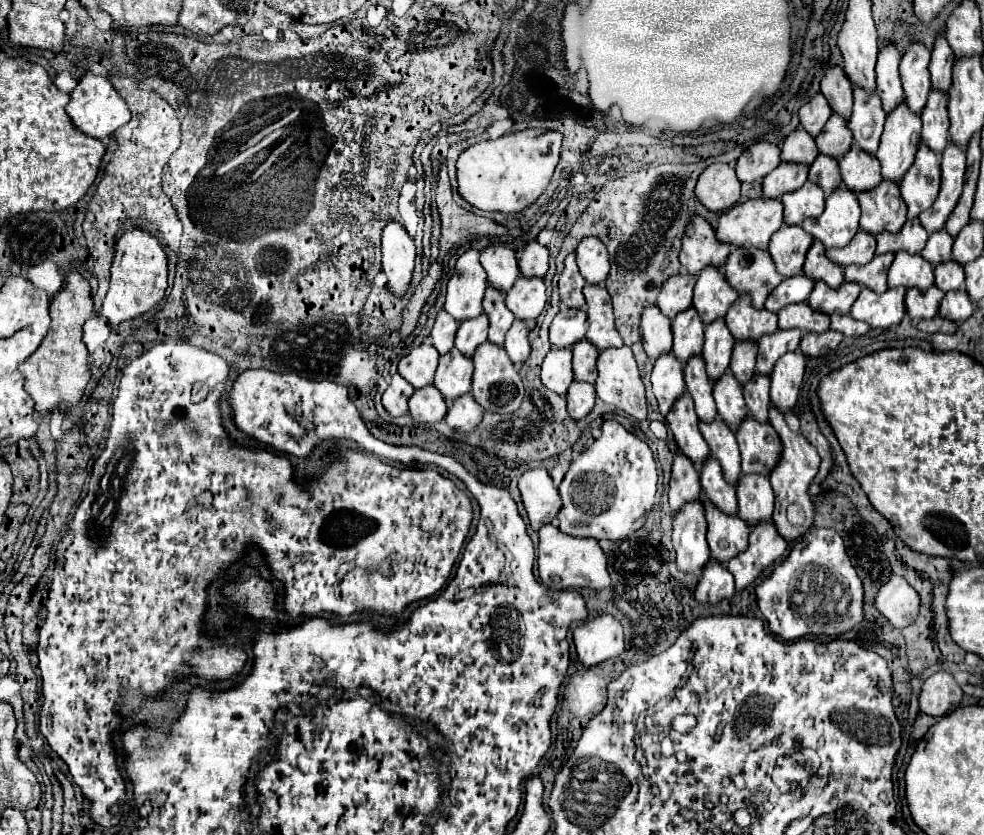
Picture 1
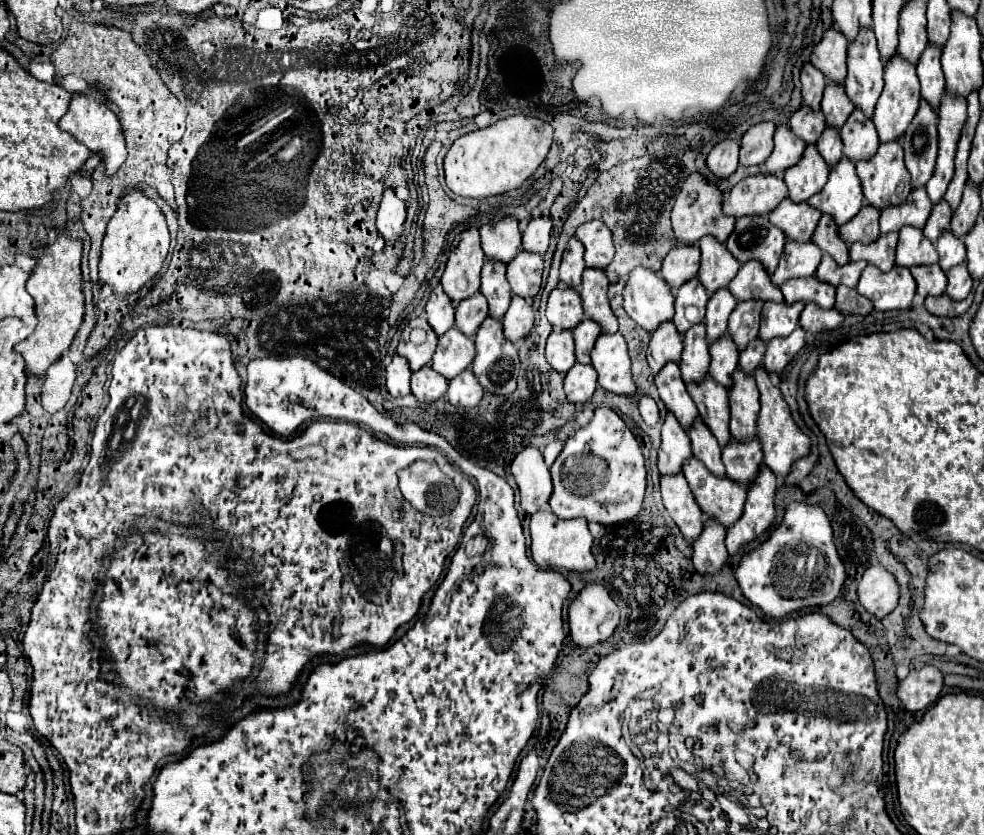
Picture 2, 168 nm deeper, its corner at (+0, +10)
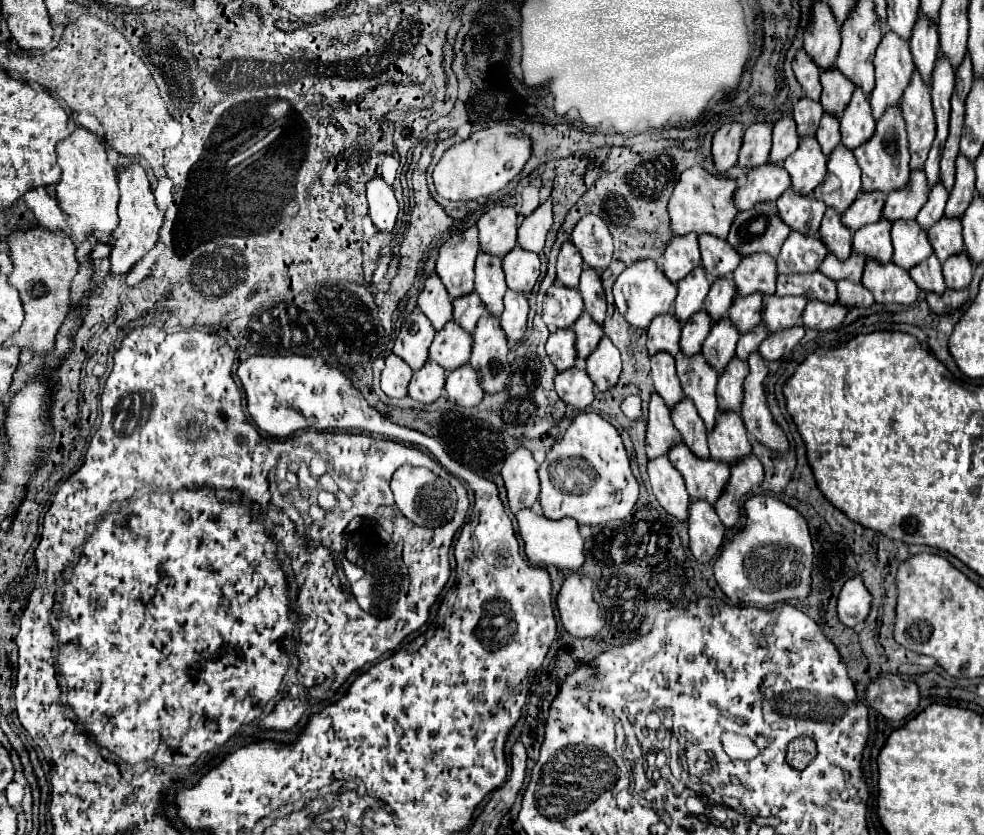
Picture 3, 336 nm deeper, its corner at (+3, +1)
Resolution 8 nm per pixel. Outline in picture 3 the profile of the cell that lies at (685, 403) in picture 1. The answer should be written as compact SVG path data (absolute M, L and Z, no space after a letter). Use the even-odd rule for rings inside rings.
M658 353L652 357L652 381L654 391L664 399L670 409L682 401L684 393L676 377L676 359L672 355Z

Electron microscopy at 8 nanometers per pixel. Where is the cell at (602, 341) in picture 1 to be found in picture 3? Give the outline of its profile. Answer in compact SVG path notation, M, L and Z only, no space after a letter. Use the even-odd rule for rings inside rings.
M584 267L582 275L580 275L578 291L584 297L584 311L596 323L602 325L604 323L604 317L606 317L606 297L604 297L604 289L602 289L600 275L594 269Z

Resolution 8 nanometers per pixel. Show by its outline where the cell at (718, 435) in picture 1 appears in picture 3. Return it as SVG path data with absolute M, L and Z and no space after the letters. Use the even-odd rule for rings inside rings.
M682 353L676 355L676 369L678 379L684 391L684 397L690 397L698 409L698 415L706 423L706 429L712 431L716 425L716 383L718 373L706 365L706 359L702 353L698 357L682 357Z

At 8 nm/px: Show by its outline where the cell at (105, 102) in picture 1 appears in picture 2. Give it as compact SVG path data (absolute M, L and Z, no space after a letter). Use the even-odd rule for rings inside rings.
M93 88L93 94L77 94L77 98L71 100L69 112L61 118L59 126L61 126L61 130L65 130L73 138L77 138L77 142L87 146L91 154L101 156L101 162L105 166L105 176L113 176L125 162L127 150L125 150L121 122L117 118L117 114L103 102L103 98L105 98L105 94L97 88Z

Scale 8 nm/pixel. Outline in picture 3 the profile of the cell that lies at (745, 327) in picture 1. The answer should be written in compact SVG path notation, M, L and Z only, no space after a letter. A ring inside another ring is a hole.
M754 253L754 257L744 257L738 269L732 273L736 293L740 297L762 293L772 295L776 291L776 261L766 257L766 253Z

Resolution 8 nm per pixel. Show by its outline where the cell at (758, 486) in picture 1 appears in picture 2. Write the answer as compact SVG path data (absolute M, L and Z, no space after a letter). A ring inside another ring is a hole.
M731 438L731 442L721 448L721 460L727 476L739 482L743 488L749 488L763 462L761 444L759 440L749 440L749 444L737 444L737 440Z

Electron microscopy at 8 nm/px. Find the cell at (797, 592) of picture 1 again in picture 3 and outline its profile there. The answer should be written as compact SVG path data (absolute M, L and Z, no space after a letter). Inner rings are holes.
M756 495L744 503L748 523L724 545L714 563L714 577L724 595L734 605L776 607L798 599L804 601L812 591L812 561L814 547L808 531L808 521L790 505L776 497Z

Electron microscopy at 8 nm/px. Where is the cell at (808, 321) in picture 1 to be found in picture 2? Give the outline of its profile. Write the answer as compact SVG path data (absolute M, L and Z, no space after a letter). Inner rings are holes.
M815 276L787 280L787 284L781 284L781 292L785 296L785 302L789 304L795 300L805 300L805 302L815 302L821 308L835 306L835 288L831 284L817 280Z

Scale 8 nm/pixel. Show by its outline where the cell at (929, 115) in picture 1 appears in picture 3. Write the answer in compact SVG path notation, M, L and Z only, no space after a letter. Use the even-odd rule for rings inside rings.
M918 17L918 25L914 25L914 39L910 39L910 51L914 57L914 65L922 75L926 85L932 83L932 71L938 59L938 31L936 25L930 25L926 17Z

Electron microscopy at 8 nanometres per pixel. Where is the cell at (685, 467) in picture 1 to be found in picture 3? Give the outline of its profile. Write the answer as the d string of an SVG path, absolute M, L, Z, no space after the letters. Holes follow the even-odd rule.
M652 393L648 407L648 431L646 431L646 455L648 459L656 459L668 455L672 447L682 443L678 429L672 425L670 409L664 405L658 393Z

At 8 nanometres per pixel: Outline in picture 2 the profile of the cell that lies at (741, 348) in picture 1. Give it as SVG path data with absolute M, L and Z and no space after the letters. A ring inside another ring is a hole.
M747 300L747 302L739 302L737 308L731 312L727 334L733 338L739 350L743 350L745 344L757 338L761 308L763 308L761 300Z

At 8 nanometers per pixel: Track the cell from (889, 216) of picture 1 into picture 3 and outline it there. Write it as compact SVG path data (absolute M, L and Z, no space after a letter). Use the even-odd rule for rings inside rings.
M886 109L882 119L876 123L874 137L866 145L862 145L862 149L854 149L854 157L858 161L858 167L862 169L862 191L880 191L888 195L892 191L906 189L910 183L910 169L908 169L910 153L902 111Z

